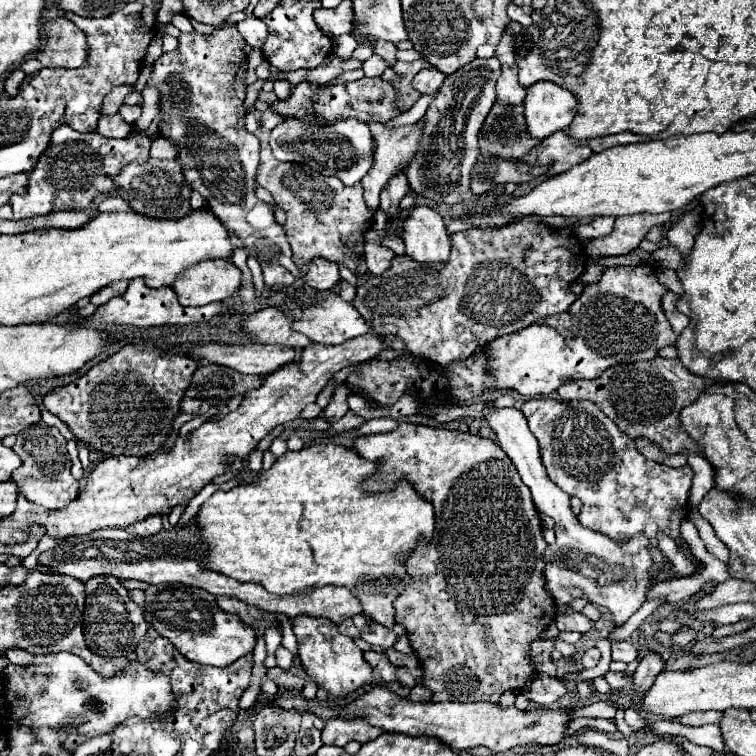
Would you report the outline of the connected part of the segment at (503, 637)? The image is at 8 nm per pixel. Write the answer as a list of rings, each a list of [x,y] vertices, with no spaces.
[[[401,422],[397,430],[387,432],[387,434],[371,434],[371,436],[361,436],[355,440],[355,452],[359,452],[363,458],[367,460],[379,460],[381,466],[377,470],[377,474],[367,480],[365,490],[389,490],[393,488],[393,484],[399,478],[407,478],[421,496],[425,496],[433,508],[435,508],[435,520],[437,520],[437,532],[433,532],[433,544],[421,544],[421,548],[417,548],[417,552],[411,556],[409,560],[409,574],[411,574],[411,588],[407,588],[405,592],[399,594],[399,598],[395,600],[395,622],[403,624],[407,630],[407,638],[409,644],[413,646],[421,670],[423,670],[423,678],[421,678],[421,686],[427,688],[431,692],[431,702],[443,702],[443,700],[453,700],[453,702],[491,702],[497,704],[501,694],[505,690],[521,690],[525,686],[531,684],[533,674],[535,674],[535,662],[529,660],[529,644],[533,640],[537,640],[549,624],[553,624],[553,620],[557,618],[557,604],[551,598],[549,590],[545,588],[545,548],[547,542],[543,540],[543,528],[541,528],[541,518],[539,512],[531,500],[531,492],[529,488],[521,482],[521,476],[517,472],[517,468],[513,466],[511,458],[501,450],[501,446],[497,446],[493,440],[487,438],[479,438],[467,432],[457,432],[457,430],[445,430],[445,428],[431,428],[431,426],[421,426],[421,424],[411,424],[411,422]]]

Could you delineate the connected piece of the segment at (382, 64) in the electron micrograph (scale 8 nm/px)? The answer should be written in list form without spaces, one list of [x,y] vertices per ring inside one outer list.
[[[373,54],[369,60],[363,62],[365,76],[381,76],[385,68],[387,68],[387,62],[381,56],[377,56],[377,54]]]

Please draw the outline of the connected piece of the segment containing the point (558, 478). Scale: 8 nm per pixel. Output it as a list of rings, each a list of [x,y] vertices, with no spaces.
[[[531,398],[523,404],[523,414],[529,422],[529,428],[533,436],[539,442],[541,448],[541,460],[543,466],[547,468],[549,478],[569,496],[577,496],[583,502],[583,508],[579,512],[579,520],[585,528],[595,530],[607,538],[611,538],[617,544],[629,542],[635,534],[643,534],[651,546],[649,554],[653,558],[653,566],[649,570],[655,580],[673,580],[671,574],[671,564],[665,562],[663,554],[657,548],[657,534],[663,532],[665,536],[673,538],[681,552],[685,552],[687,542],[683,542],[679,526],[687,518],[689,512],[689,488],[693,480],[693,470],[691,466],[681,466],[681,468],[669,468],[663,464],[657,464],[653,460],[647,460],[637,448],[635,442],[621,432],[615,422],[611,422],[593,402],[587,400],[573,400],[573,402],[561,402],[553,398]]]

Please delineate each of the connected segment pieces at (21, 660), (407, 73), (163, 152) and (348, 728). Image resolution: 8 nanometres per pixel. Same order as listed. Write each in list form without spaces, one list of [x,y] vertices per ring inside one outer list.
[[[11,648],[11,652],[5,654],[5,656],[9,658],[11,664],[17,664],[17,666],[29,666],[29,664],[25,664],[25,662],[31,660],[31,654],[27,654],[25,650],[19,650],[19,648]]]
[[[417,60],[417,62],[397,62],[393,66],[393,70],[397,72],[397,80],[393,82],[393,86],[397,88],[397,92],[401,92],[401,104],[405,104],[405,108],[409,110],[413,106],[413,102],[409,102],[409,86],[413,76],[423,70],[429,68],[431,64],[427,64],[427,60]]]
[[[155,138],[151,144],[151,158],[157,160],[175,160],[177,156],[177,148],[173,148],[173,144],[169,144],[169,140],[163,138]]]
[[[333,718],[325,724],[325,728],[321,732],[321,740],[323,740],[323,744],[335,744],[335,746],[345,746],[351,740],[365,744],[369,740],[375,740],[383,732],[385,730],[371,726],[367,720],[363,722],[361,718],[355,718],[355,720]]]

